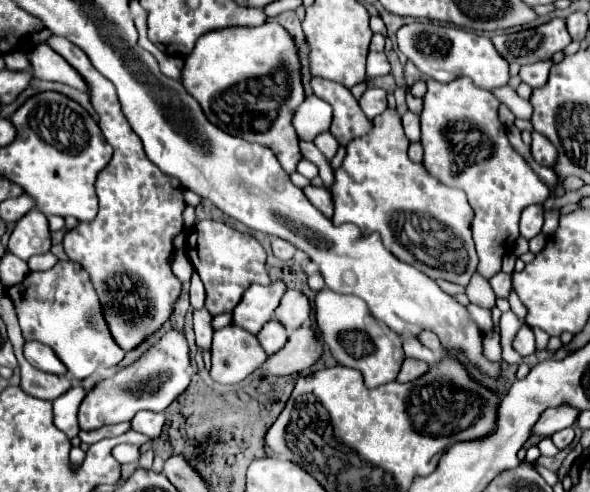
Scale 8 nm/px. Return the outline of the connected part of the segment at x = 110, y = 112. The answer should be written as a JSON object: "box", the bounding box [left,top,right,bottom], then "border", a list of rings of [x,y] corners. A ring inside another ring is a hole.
{"box":[49,36,185,352],"border":[[[53,36],[49,46],[59,52],[89,86],[89,100],[99,116],[99,128],[115,150],[111,162],[97,176],[97,218],[79,222],[73,230],[67,230],[63,248],[69,260],[81,264],[89,274],[113,340],[129,352],[169,320],[181,294],[181,282],[171,270],[171,256],[173,240],[183,230],[185,188],[177,178],[161,174],[145,156],[139,136],[129,128],[121,112],[113,84],[95,68],[91,70],[85,52],[61,36]]]}

